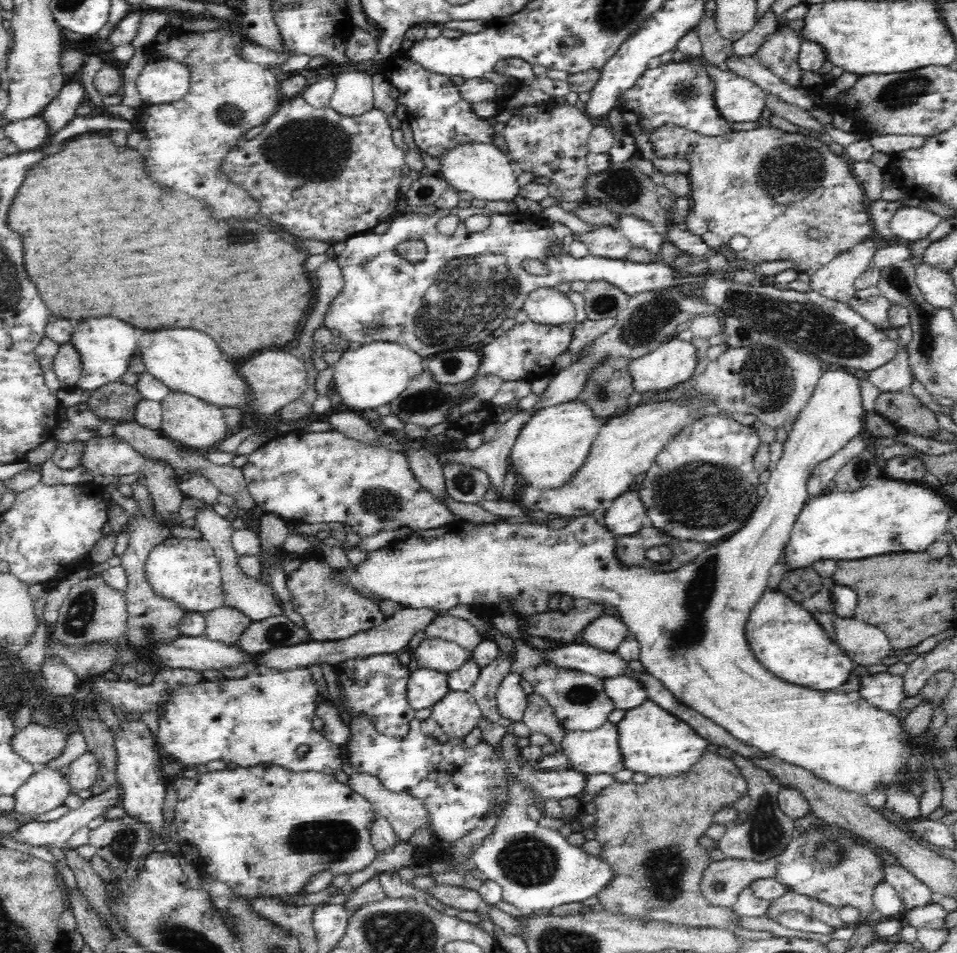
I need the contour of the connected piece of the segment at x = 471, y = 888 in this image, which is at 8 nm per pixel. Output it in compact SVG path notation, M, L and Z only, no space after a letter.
M436 884L434 888L428 890L428 899L436 898L444 902L446 906L452 906L458 910L466 910L477 913L486 913L492 906L482 900L476 885L466 884L465 886L451 886L446 884Z

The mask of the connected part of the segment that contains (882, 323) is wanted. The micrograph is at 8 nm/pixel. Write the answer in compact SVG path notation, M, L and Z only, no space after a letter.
M877 286L856 290L848 304L852 310L880 330L881 328L894 328L894 324L890 323L889 308L891 302L881 293Z

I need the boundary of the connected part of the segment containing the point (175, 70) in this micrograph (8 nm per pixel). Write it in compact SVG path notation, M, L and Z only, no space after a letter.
M152 61L136 80L145 105L164 107L181 100L190 88L190 72L180 62Z

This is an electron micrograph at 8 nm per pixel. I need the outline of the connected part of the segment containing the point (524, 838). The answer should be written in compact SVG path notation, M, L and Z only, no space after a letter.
M506 774L508 781L508 797L499 816L499 821L494 832L484 839L483 845L473 854L475 866L485 874L487 880L497 882L502 887L502 901L516 906L530 915L539 910L550 910L560 904L570 902L582 902L590 896L595 896L616 877L613 867L605 859L588 854L582 846L572 846L566 837L562 836L558 829L539 827L538 823L528 817L525 812L527 803L532 803L535 798L528 794L515 774Z

